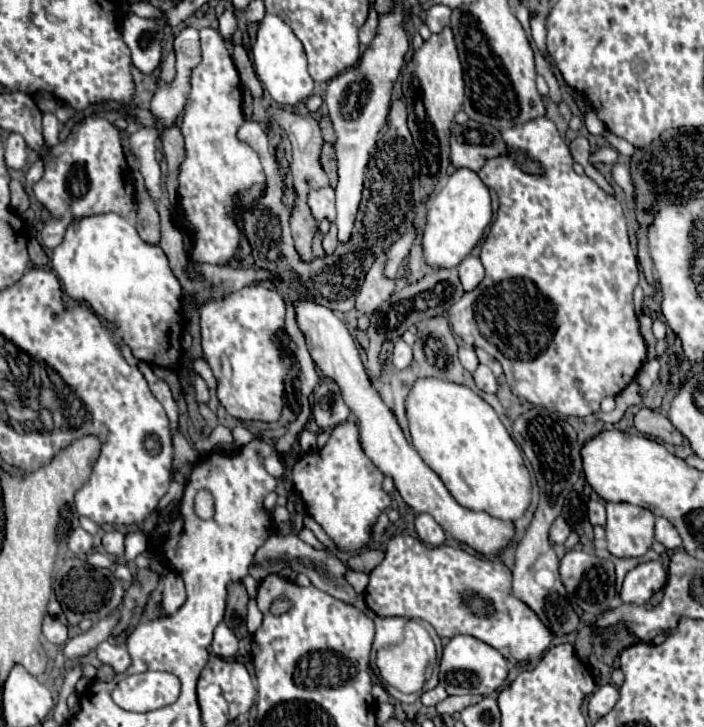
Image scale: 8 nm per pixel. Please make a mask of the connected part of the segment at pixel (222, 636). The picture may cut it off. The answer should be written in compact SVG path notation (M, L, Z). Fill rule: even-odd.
M220 623L214 631L214 641L212 641L212 651L220 657L234 657L238 651L238 639L236 635L226 627L226 623Z

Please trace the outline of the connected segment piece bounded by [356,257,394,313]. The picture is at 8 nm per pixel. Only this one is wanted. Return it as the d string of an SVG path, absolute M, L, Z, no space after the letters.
M378 257L374 261L374 265L370 267L370 271L366 273L364 285L358 293L356 299L356 309L362 313L372 313L380 307L382 301L386 301L394 289L394 281L382 277L382 269L384 269L384 257Z

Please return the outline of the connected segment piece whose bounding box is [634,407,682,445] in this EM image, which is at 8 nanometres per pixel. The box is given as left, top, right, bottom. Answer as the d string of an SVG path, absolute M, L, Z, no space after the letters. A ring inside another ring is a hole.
M642 407L634 417L634 425L640 433L656 437L664 443L670 443L670 445L680 445L682 443L682 435L672 427L668 417L658 413L658 411Z

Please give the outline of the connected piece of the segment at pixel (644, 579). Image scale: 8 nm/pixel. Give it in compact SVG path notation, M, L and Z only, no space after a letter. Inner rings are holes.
M660 561L640 563L638 567L626 573L622 591L620 591L620 599L624 603L642 605L654 595L654 591L662 589L664 583L666 583L666 571L662 569Z

